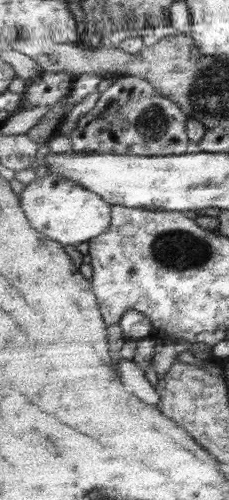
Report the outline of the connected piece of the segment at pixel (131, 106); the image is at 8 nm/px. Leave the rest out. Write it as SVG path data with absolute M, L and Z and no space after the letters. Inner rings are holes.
M140 75L122 77L102 92L97 105L80 118L71 137L71 151L86 154L119 154L165 157L186 154L193 149L187 134L188 115L177 102L158 93Z

